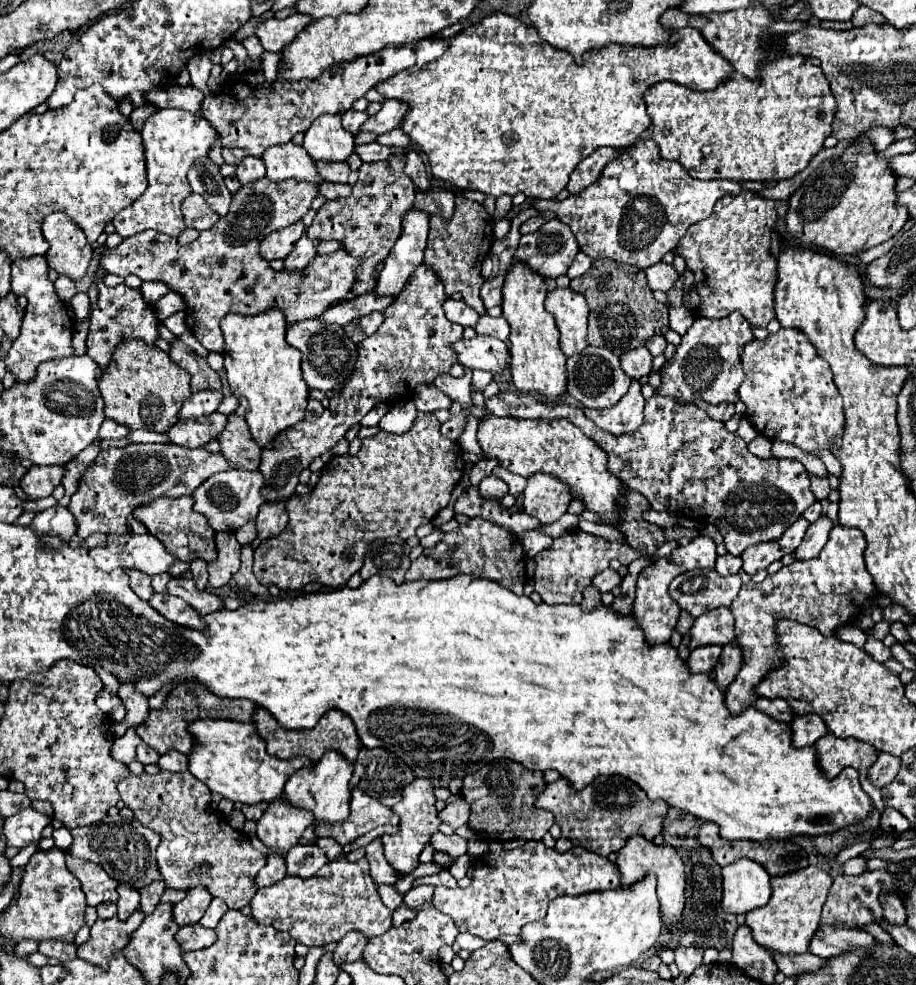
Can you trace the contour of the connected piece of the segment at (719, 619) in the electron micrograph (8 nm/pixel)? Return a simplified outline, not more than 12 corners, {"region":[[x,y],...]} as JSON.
{"region":[[720,607],[700,615],[690,629],[688,651],[726,645],[734,617]]}

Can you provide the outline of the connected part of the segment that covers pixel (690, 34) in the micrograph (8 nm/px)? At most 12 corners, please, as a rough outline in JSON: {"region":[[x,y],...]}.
{"region":[[498,12],[376,91],[436,179],[554,199],[644,93],[732,71],[694,27],[576,65]]}

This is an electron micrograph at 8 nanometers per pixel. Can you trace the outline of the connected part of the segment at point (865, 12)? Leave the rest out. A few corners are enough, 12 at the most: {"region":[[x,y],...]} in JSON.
{"region":[[858,7],[854,27],[884,23],[886,19],[868,7]]}

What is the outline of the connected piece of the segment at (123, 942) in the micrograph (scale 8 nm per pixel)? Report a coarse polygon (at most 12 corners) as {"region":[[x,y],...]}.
{"region":[[144,915],[96,919],[78,957],[106,969]]}

